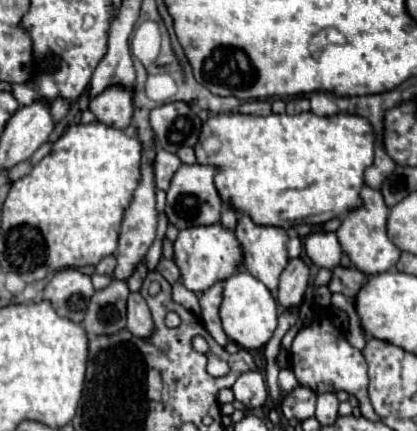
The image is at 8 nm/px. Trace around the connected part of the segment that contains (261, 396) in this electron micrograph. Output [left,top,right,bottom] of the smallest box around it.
[232,371,268,409]

